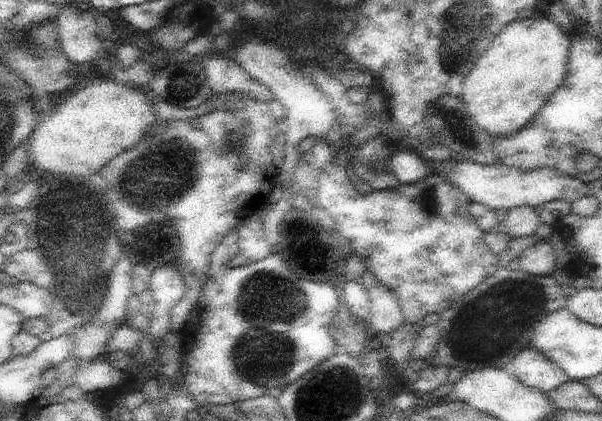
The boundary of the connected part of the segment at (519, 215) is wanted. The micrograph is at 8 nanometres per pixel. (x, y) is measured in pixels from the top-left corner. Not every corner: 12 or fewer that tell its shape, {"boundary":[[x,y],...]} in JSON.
{"boundary":[[513,208],[493,232],[529,238],[543,224],[535,208]]}

